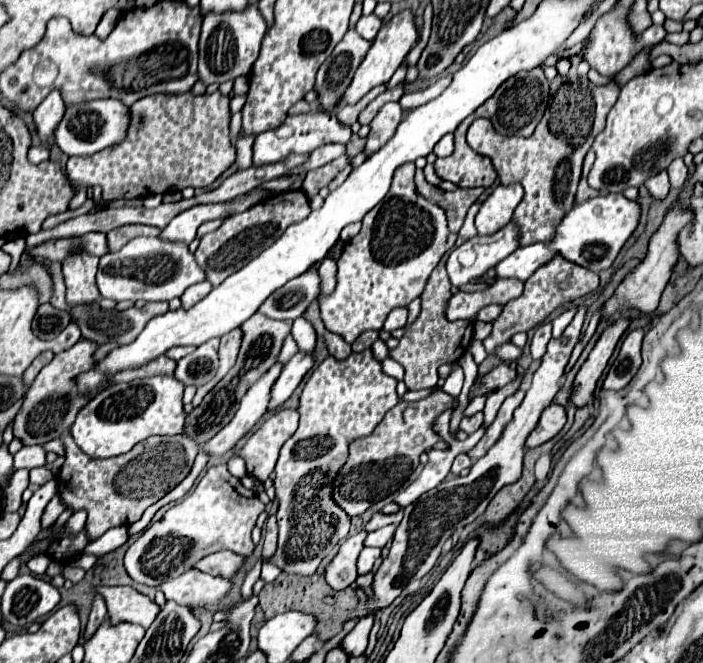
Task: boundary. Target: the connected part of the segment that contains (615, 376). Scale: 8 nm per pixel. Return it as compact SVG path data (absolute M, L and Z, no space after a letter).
M634 329L626 335L618 357L614 359L614 363L610 365L610 369L606 373L606 379L602 383L604 389L618 391L630 383L630 379L634 377L634 373L638 371L638 367L642 363L642 357L640 357L642 337L644 337L644 329Z

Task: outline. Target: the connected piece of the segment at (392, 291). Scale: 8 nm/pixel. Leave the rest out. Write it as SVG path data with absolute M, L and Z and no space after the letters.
M414 163L402 165L402 169L398 169L394 173L390 193L382 199L380 205L376 205L362 219L360 233L344 245L342 255L336 261L336 265L338 265L336 289L330 295L318 297L320 317L322 317L324 327L330 333L340 335L346 343L352 343L360 333L364 333L368 329L374 329L374 331L382 329L384 319L388 317L388 313L392 309L406 307L416 297L420 297L432 269L440 263L442 255L454 247L454 243L456 243L456 233L452 233L448 229L444 211L438 209L438 205L434 205L418 195L416 187L414 187Z

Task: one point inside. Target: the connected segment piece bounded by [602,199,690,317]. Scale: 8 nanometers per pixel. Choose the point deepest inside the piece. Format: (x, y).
(642, 288)

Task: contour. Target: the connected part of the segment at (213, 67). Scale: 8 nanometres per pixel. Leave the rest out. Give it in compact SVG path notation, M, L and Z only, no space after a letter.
M250 5L242 11L206 13L200 33L200 61L198 75L206 85L224 83L240 75L248 75L260 53L260 43L266 33L266 21L258 5Z

